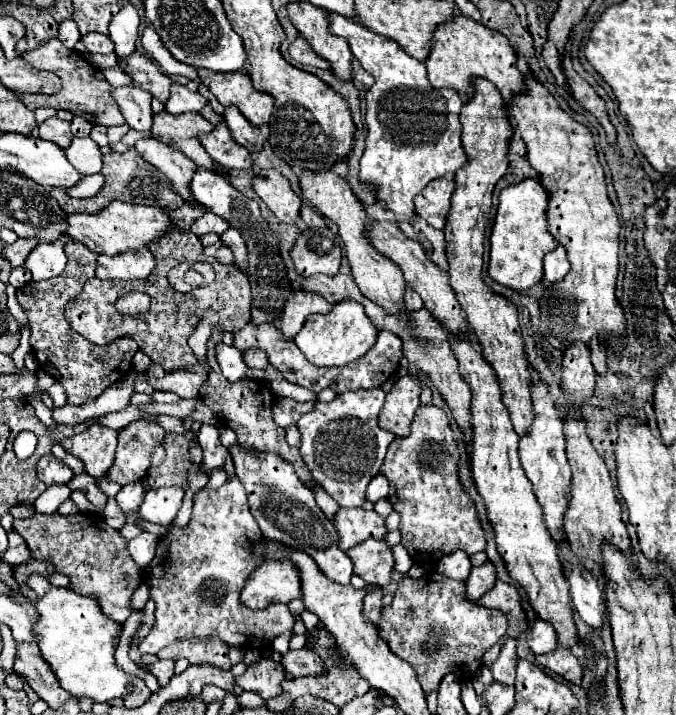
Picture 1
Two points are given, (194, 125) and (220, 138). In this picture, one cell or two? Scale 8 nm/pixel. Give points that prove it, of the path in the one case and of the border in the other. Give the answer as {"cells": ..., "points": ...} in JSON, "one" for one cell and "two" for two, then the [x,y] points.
{"cells":"two","points":[[215,127],[215,130],[211,134],[201,135],[200,140],[203,142],[205,151],[208,152],[208,154],[212,157],[212,160],[216,163]]}

